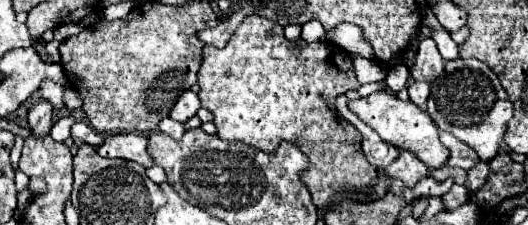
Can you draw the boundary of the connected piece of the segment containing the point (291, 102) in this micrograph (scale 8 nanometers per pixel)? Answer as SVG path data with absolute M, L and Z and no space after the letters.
M247 16L239 28L233 32L229 44L225 48L205 46L203 64L197 74L197 84L201 86L199 98L203 108L213 112L217 136L229 142L243 142L265 154L277 150L277 146L285 140L295 146L309 158L309 168L301 174L301 182L311 192L313 204L317 208L331 208L337 202L349 200L349 192L369 192L373 182L377 180L377 168L367 162L361 152L361 134L359 130L341 120L337 116L335 100L347 90L359 90L359 82L353 72L353 60L349 52L339 48L333 42L305 42L301 38L287 40L283 36L283 28L273 20L263 16Z

